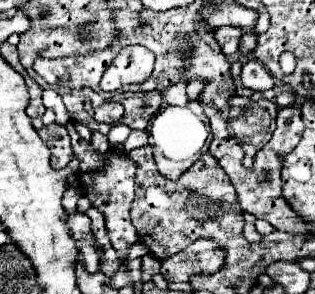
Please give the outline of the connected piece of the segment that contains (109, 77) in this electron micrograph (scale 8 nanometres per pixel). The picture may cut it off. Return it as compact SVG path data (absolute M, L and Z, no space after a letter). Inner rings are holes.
M126 46L104 72L100 90L114 92L128 84L142 84L154 70L154 54L142 46Z

